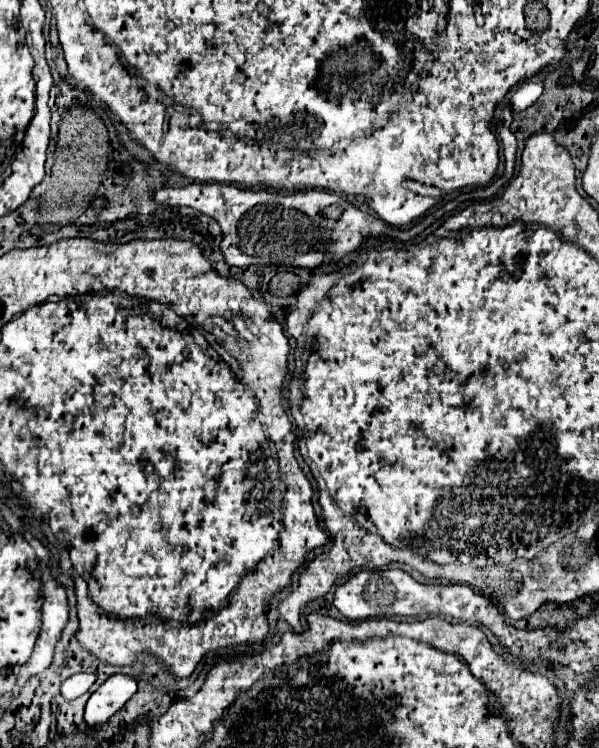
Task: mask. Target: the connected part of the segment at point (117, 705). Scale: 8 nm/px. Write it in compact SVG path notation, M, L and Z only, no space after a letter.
M124 674L110 676L88 700L84 710L84 722L90 728L102 728L110 716L114 716L136 692L136 680Z

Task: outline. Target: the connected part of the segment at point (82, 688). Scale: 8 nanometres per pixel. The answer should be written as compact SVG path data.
M74 674L60 686L60 694L64 700L74 700L88 692L88 688L94 684L96 674Z

